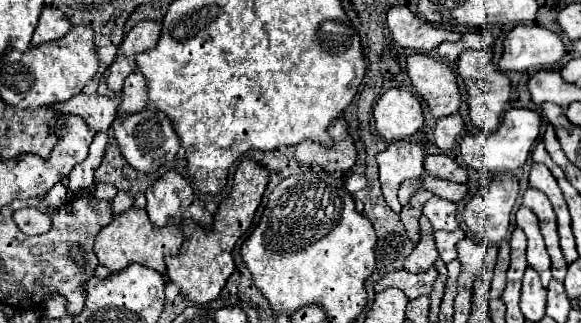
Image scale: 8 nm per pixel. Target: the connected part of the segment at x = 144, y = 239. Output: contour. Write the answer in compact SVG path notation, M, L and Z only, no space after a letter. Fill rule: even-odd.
M131 206L129 210L117 214L109 226L105 226L95 238L95 254L99 264L107 266L111 272L119 272L129 264L137 262L157 272L165 272L165 254L177 254L183 244L181 228L175 226L171 220L163 228L155 228L147 218L145 208Z

